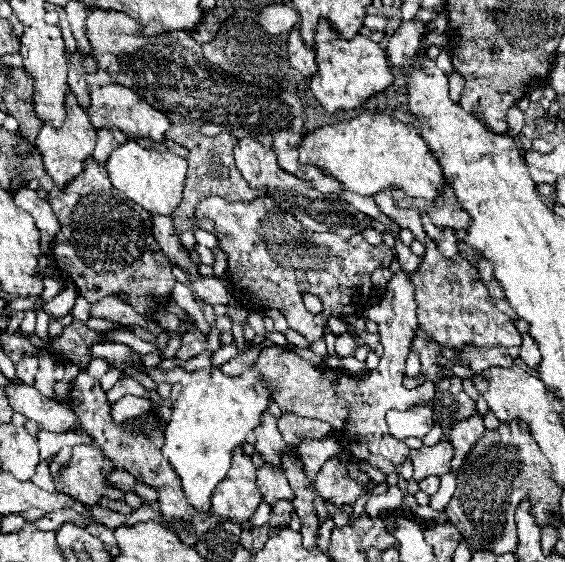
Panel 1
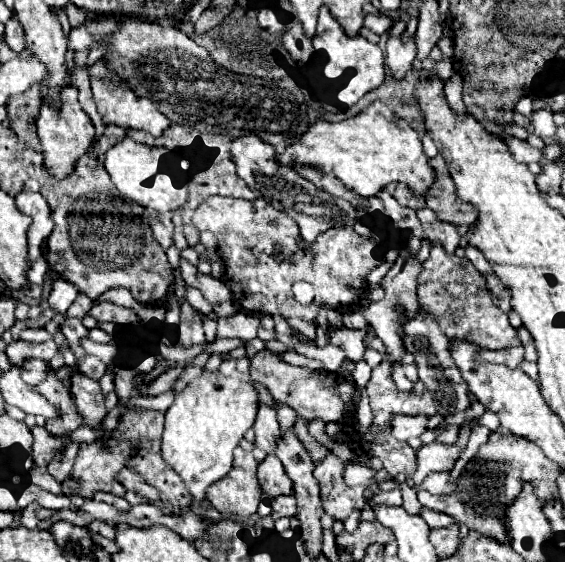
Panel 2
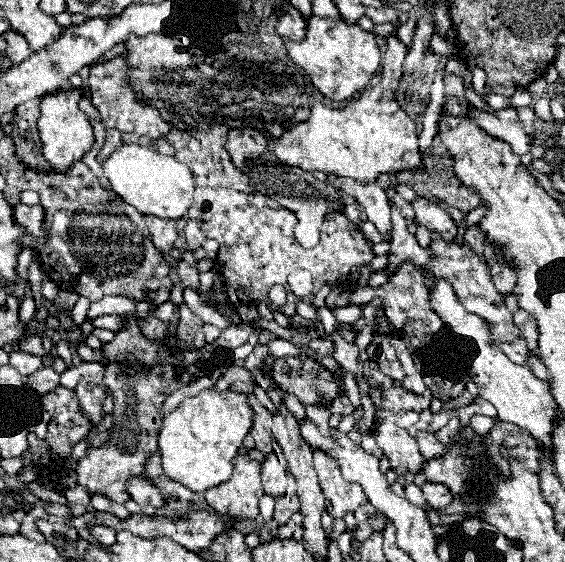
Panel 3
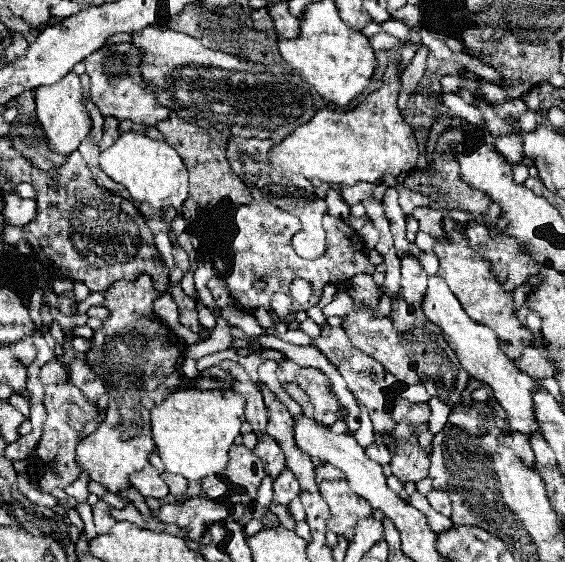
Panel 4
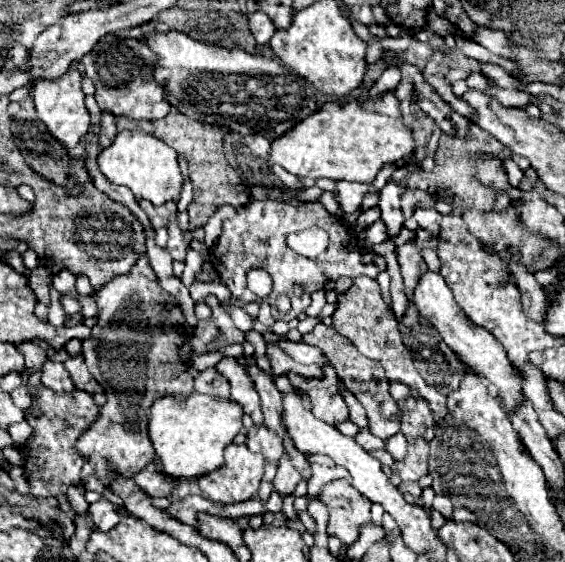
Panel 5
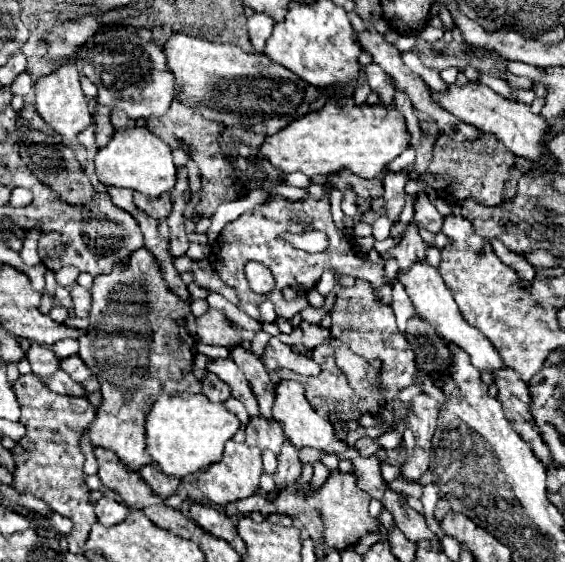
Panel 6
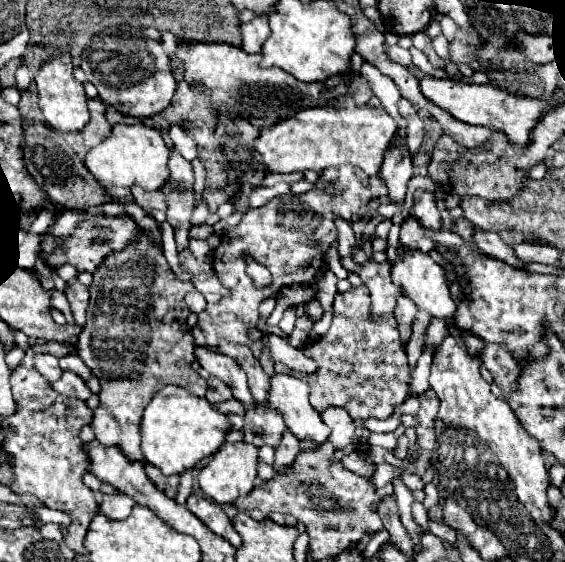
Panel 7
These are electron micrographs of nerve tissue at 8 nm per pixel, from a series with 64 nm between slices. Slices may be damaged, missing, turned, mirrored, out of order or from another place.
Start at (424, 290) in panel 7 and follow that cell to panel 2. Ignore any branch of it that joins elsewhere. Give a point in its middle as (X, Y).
(511, 394)

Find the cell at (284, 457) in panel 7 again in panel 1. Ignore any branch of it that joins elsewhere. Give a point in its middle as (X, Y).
(281, 515)

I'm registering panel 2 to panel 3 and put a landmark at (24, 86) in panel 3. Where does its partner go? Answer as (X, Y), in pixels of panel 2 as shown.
(22, 77)

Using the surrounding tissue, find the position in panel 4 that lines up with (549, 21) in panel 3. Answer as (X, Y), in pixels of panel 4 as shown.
(551, 30)

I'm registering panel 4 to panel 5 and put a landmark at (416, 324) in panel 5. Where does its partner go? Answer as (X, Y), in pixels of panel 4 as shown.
(416, 324)

